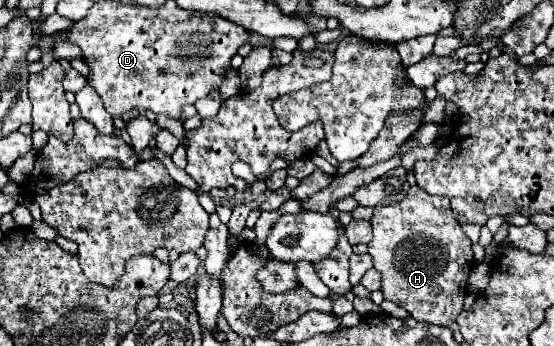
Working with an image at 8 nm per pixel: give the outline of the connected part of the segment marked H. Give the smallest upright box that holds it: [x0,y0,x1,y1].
[368,186,474,330]

